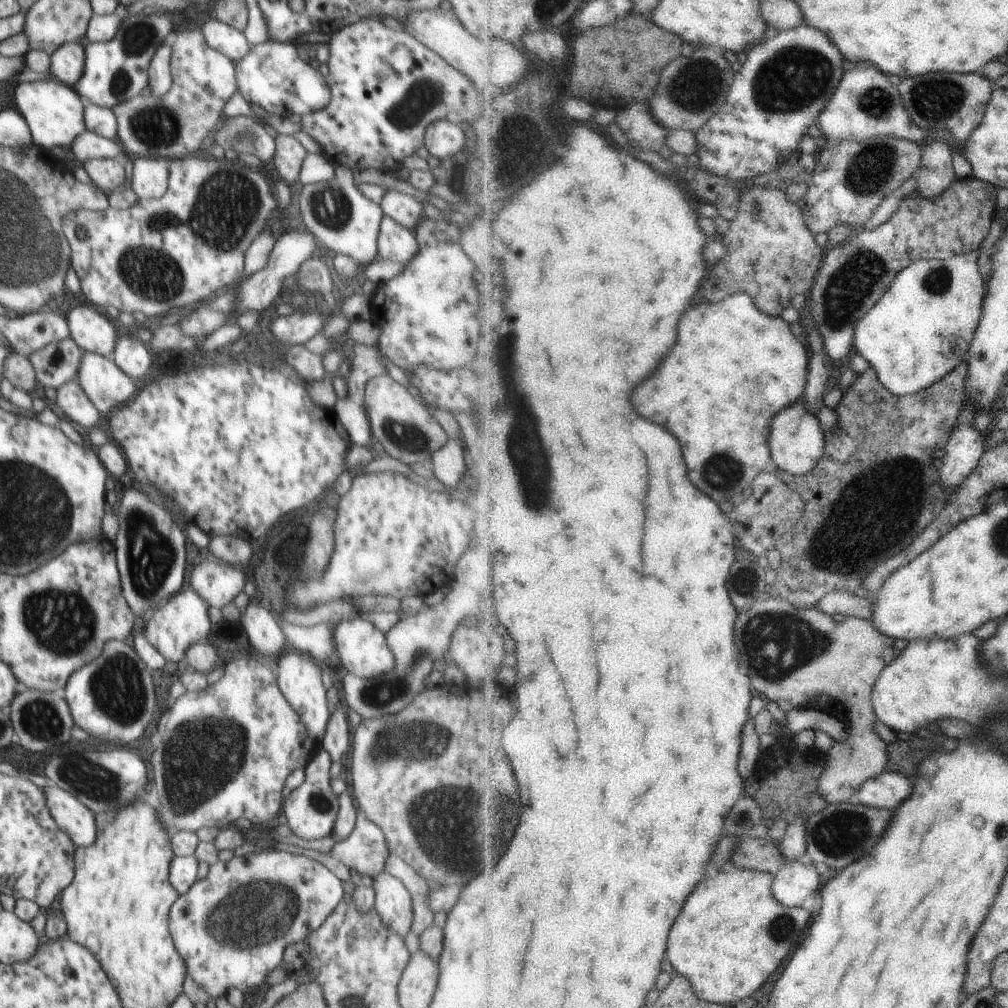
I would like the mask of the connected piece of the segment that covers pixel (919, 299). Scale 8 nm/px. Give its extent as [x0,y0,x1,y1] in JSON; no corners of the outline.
[855,252,987,396]

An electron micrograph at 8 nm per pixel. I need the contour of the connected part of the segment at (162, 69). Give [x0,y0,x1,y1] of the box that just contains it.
[148,41,172,100]

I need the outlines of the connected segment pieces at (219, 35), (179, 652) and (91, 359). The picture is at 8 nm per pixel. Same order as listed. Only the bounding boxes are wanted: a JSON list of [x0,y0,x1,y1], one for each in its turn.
[[200,18,251,60],[143,588,212,664],[77,351,139,418]]

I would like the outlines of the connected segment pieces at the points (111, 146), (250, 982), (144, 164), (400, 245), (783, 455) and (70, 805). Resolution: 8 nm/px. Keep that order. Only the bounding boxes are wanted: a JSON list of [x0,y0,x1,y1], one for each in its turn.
[[68,129,125,163],[168,849,344,998],[129,158,169,202],[378,215,418,263],[770,396,827,476],[42,784,98,847]]

